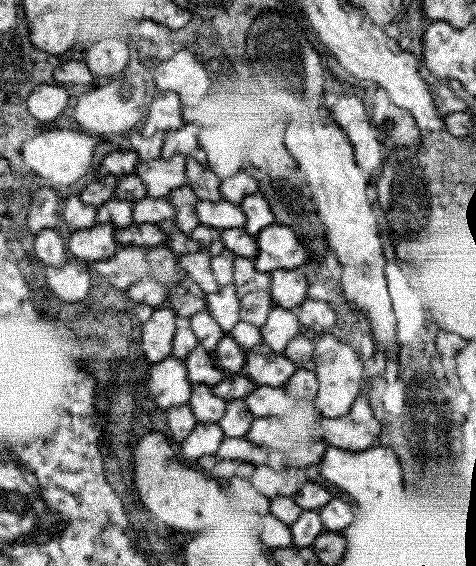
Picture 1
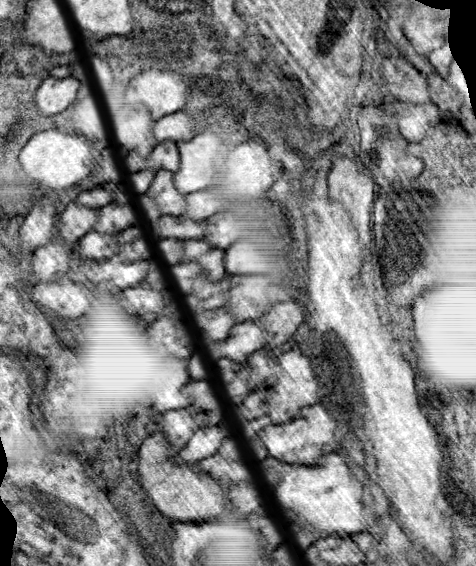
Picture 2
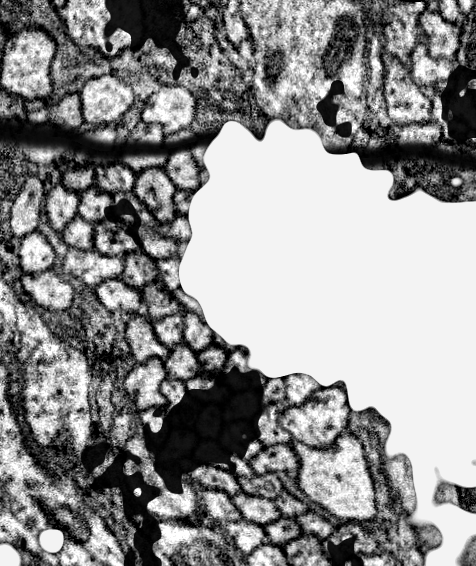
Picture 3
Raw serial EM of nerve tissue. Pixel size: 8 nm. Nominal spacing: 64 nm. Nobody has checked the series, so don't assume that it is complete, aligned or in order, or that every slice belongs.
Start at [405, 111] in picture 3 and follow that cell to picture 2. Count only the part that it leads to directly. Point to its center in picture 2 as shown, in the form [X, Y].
[404, 81]

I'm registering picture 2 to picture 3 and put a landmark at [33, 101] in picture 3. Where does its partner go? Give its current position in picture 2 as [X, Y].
[54, 57]

